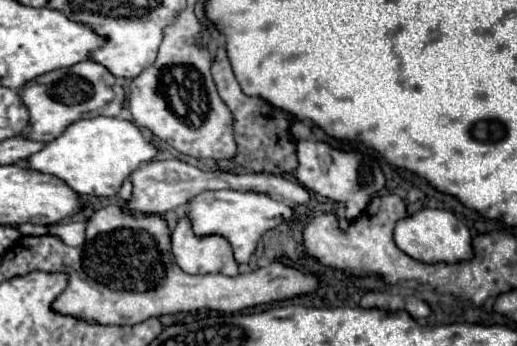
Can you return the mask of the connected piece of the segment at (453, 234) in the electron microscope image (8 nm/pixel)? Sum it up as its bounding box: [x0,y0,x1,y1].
[395,209,471,263]

